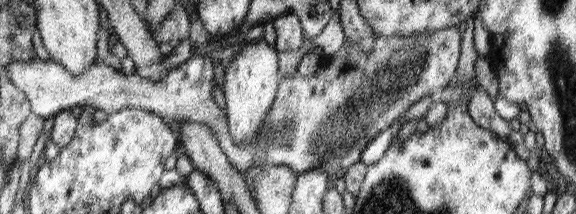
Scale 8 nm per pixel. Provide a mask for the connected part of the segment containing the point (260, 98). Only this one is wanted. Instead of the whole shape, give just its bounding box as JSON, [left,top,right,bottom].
[223,39,278,145]

